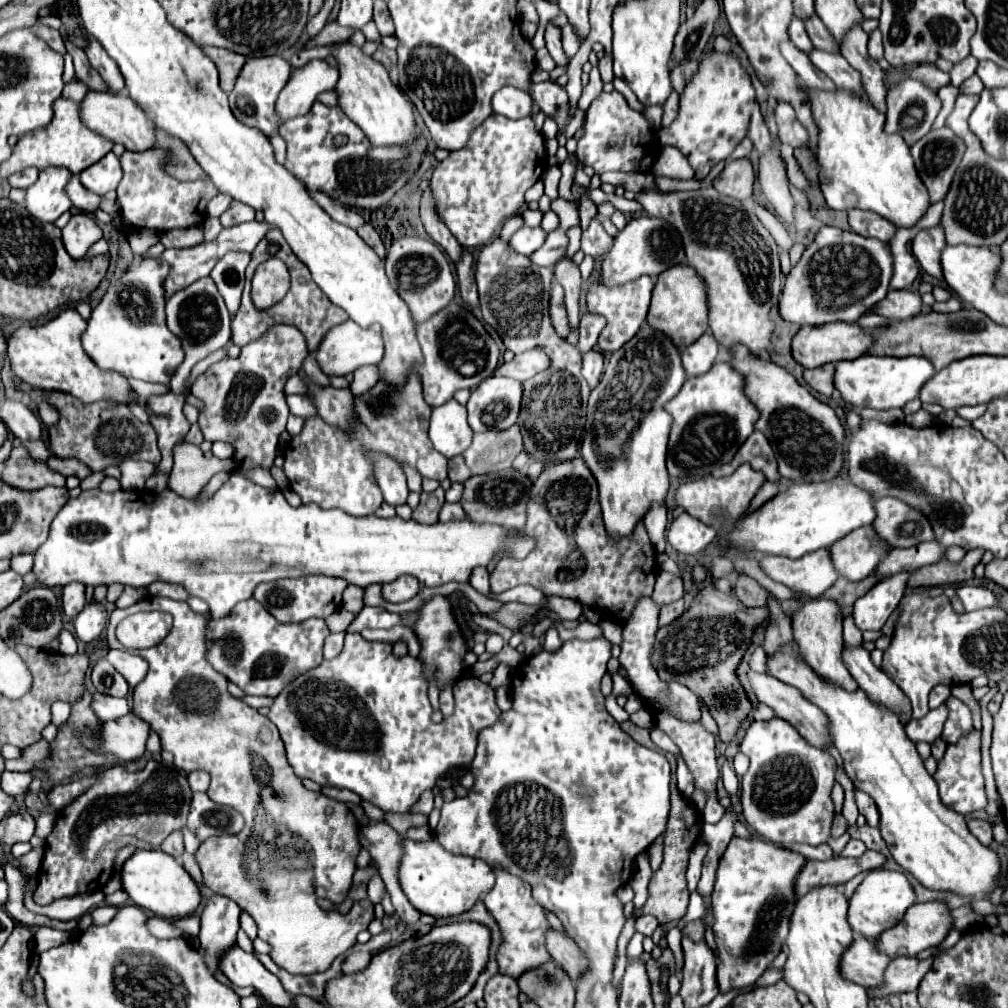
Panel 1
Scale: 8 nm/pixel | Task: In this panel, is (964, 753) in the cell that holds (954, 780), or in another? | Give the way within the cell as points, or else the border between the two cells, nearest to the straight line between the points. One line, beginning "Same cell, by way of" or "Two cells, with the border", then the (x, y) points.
Same cell, by way of (949, 760)

